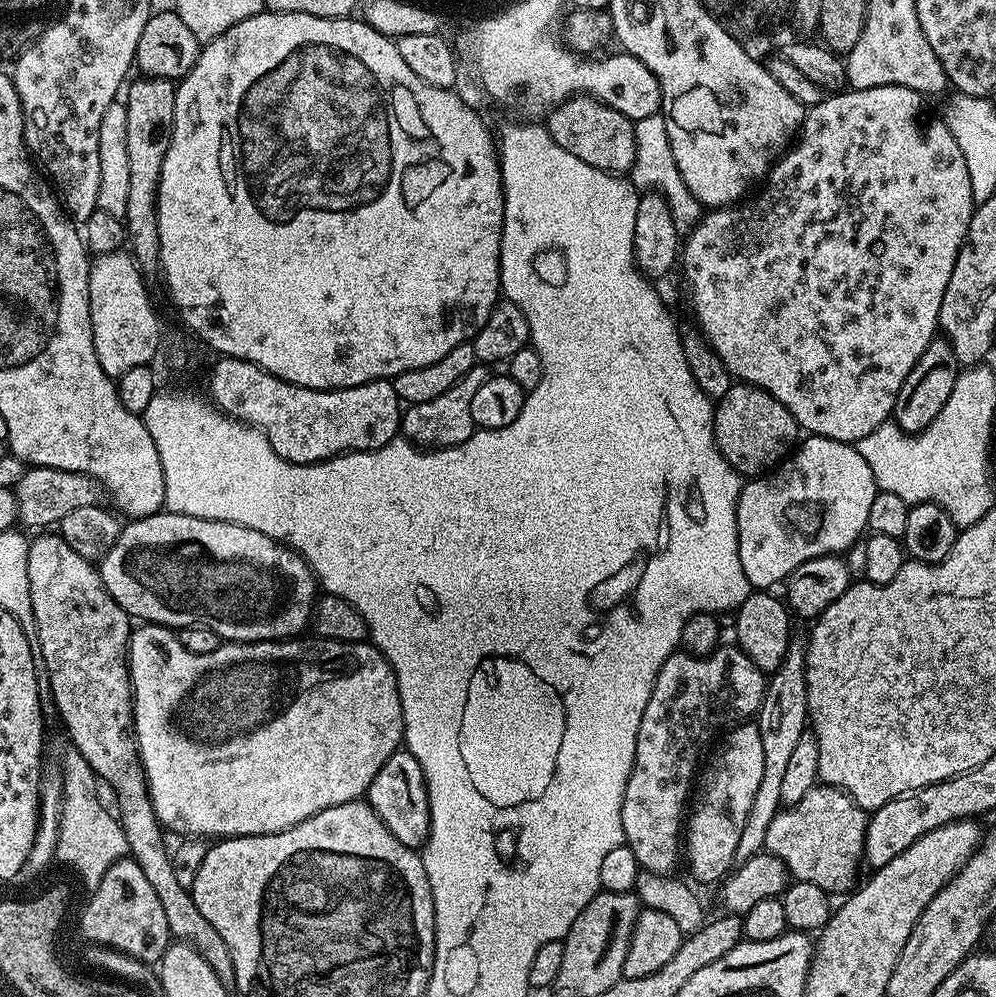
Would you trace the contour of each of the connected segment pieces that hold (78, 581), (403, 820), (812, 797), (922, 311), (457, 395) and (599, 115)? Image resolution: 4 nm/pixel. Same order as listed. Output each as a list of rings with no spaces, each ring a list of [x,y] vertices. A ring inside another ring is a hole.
[[[52,534],[37,535],[40,537],[33,539],[29,546],[30,598],[34,616],[37,618],[38,654],[42,659],[42,667],[48,671],[59,719],[64,719],[70,736],[68,738],[76,745],[82,758],[86,758],[93,772],[116,791],[115,807],[118,809],[120,825],[128,839],[128,851],[131,859],[136,860],[138,866],[142,866],[142,874],[146,874],[150,886],[154,886],[154,892],[158,894],[158,902],[162,902],[169,933],[181,941],[193,944],[202,954],[202,958],[210,962],[220,980],[231,981],[234,977],[234,966],[230,950],[226,942],[222,942],[222,934],[218,934],[218,930],[214,930],[214,926],[210,926],[208,919],[202,915],[202,910],[194,906],[191,891],[184,888],[182,882],[178,882],[170,848],[168,852],[168,844],[164,841],[165,829],[157,818],[156,811],[152,809],[152,799],[148,796],[148,782],[144,777],[144,767],[140,764],[136,733],[132,727],[132,680],[128,676],[130,617],[106,590],[97,565],[82,558],[78,550],[70,550],[63,536],[48,535]]]
[[[398,750],[374,774],[374,782],[370,782],[366,793],[366,803],[382,818],[384,825],[408,848],[423,849],[428,841],[428,831],[432,815],[428,809],[428,783],[424,780],[422,766],[414,754],[406,750]]]
[[[820,782],[810,790],[810,794],[806,794],[806,798],[802,798],[802,802],[781,807],[774,822],[770,822],[770,830],[766,830],[764,851],[782,858],[793,881],[814,882],[814,886],[829,894],[847,893],[857,883],[856,875],[862,869],[868,817],[869,813],[860,808],[858,802],[854,802],[854,798],[850,798],[847,792]]]
[[[906,86],[854,88],[825,95],[822,102],[805,111],[798,139],[773,164],[763,185],[765,188],[756,197],[753,195],[735,206],[705,211],[683,241],[682,268],[684,264],[699,331],[704,333],[733,378],[778,398],[805,433],[855,444],[866,438],[870,430],[878,430],[878,426],[895,413],[896,399],[902,382],[906,382],[906,374],[914,370],[914,362],[922,358],[922,350],[937,339],[942,294],[946,294],[946,282],[950,282],[954,262],[958,262],[960,248],[968,239],[970,218],[978,203],[971,193],[970,173],[954,135],[943,119],[936,117],[935,120],[924,109],[924,103],[923,95]]]
[[[477,362],[470,370],[470,374],[466,374],[466,378],[462,378],[454,386],[450,386],[450,390],[446,390],[446,394],[438,394],[438,398],[433,398],[431,402],[407,405],[402,412],[403,435],[413,444],[423,446],[428,450],[452,448],[456,444],[469,440],[477,431],[470,406],[474,403],[474,394],[482,387],[482,382],[488,380],[489,375],[489,369]]]
[[[572,96],[559,104],[546,117],[548,133],[562,150],[570,150],[574,158],[582,158],[590,166],[613,174],[631,173],[636,157],[636,126],[628,117],[593,96]]]

